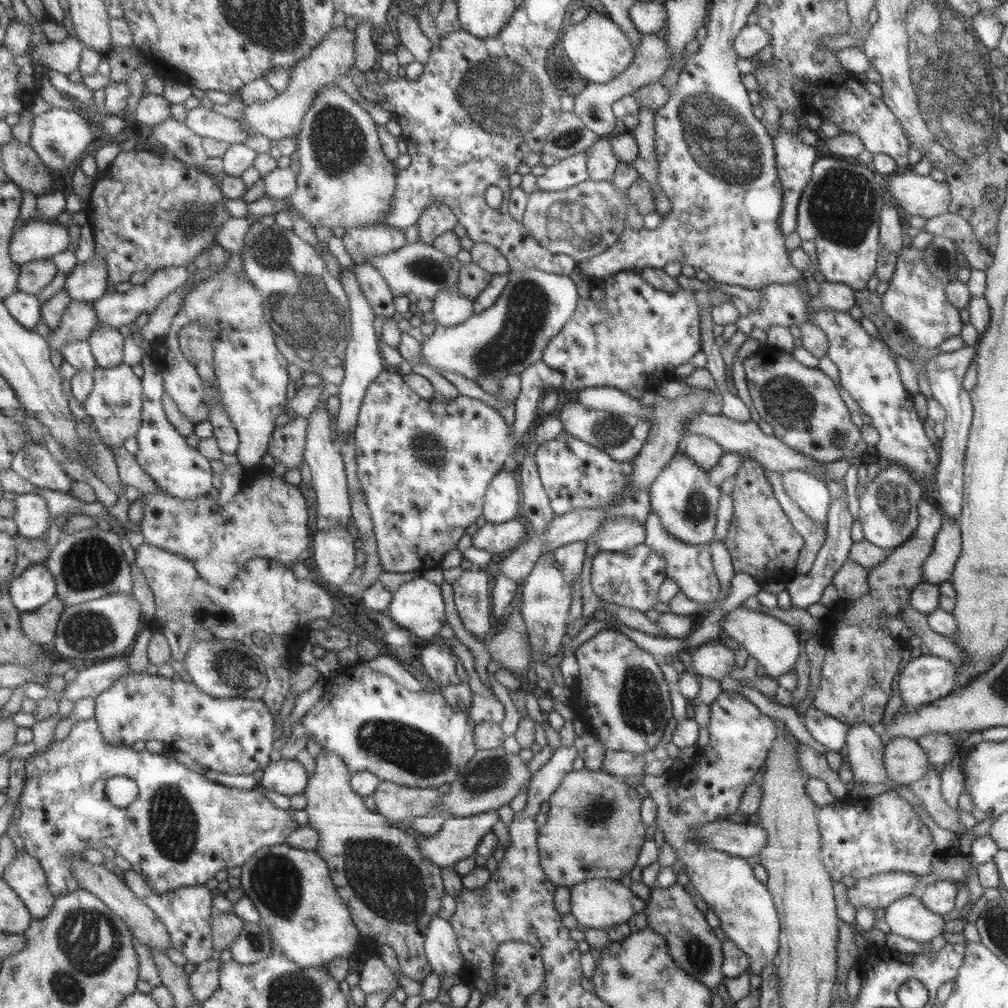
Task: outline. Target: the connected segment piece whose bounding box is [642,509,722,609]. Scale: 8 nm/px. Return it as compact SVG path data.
M653 509L648 510L642 525L645 527L646 532L643 543L650 546L658 555L664 558L665 576L671 578L677 584L679 593L687 596L689 600L697 602L702 609L707 604L713 604L713 602L722 598L717 578L713 572L711 551L708 543L692 545L678 541L662 527L660 518Z

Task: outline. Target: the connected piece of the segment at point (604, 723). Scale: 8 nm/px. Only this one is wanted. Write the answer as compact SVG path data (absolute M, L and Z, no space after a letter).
M603 630L594 634L586 642L583 642L574 651L574 656L579 666L578 674L575 677L575 683L571 686L573 697L569 702L574 713L574 720L581 721L585 727L586 731L593 735L595 738L601 741L603 748L605 750L620 750L633 753L634 755L645 755L648 756L655 746L655 742L661 739L663 735L663 730L666 728L669 719L672 718L671 703L669 701L669 693L667 690L667 683L663 680L663 675L659 670L658 663L653 660L652 656L645 650L638 648L629 638L627 638L623 633L619 631Z

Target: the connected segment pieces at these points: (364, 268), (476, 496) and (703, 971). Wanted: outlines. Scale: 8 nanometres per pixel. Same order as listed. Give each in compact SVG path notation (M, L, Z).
M371 263L356 265L357 280L360 289L366 296L374 310L374 314L381 317L391 317L395 312L393 299L383 275Z
M539 360L531 364L522 371L520 375L520 391L514 398L514 421L512 426L507 427L504 423L503 417L494 408L489 407L479 399L469 398L463 395L457 395L457 398L445 399L445 402L438 402L435 399L426 401L424 398L419 398L415 391L411 390L410 386L407 386L405 379L397 372L384 371L380 373L373 383L367 389L367 392L362 400L362 406L359 409L359 422L358 427L355 430L355 438L357 443L357 460L359 463L359 482L361 485L364 499L371 513L371 520L373 523L373 534L376 540L377 552L379 560L384 572L409 572L414 574L417 570L429 571L432 569L440 569L440 562L447 552L456 548L458 540L466 533L466 528L475 522L475 518L482 515L482 504L484 501L484 492L487 490L487 485L496 472L501 471L501 466L508 460L510 451L513 450L511 446L521 442L521 437L531 420L535 418L533 412L537 408L539 403L539 392L544 386L561 386L563 383L563 376L552 368L549 368L543 361Z
M676 882L667 888L653 887L642 913L645 914L646 927L652 928L665 941L674 964L683 972L687 971L693 980L706 986L710 992L717 992L717 986L724 981L721 943L707 925L704 914L690 900L686 887Z

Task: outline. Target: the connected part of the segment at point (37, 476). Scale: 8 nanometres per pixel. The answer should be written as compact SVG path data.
M29 444L19 449L11 469L39 488L64 493L71 490L71 480L67 472L57 464L53 454L44 447Z

